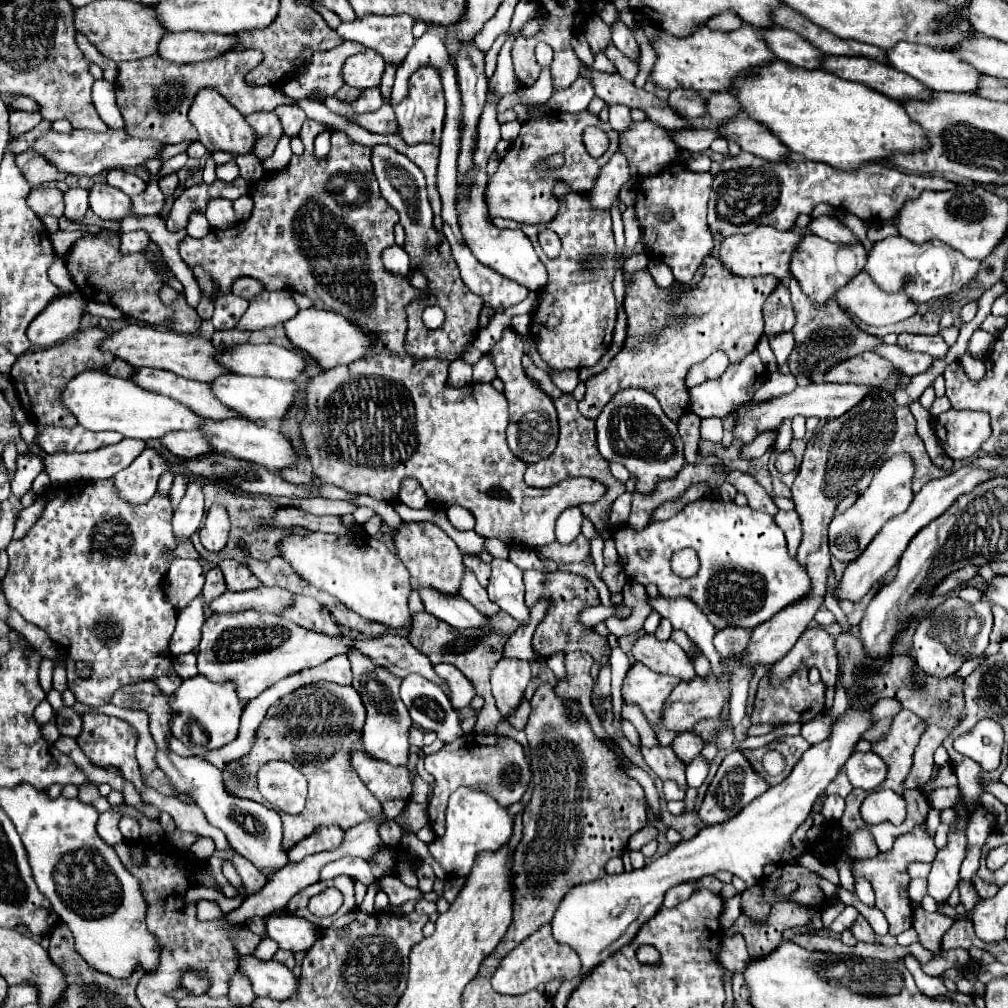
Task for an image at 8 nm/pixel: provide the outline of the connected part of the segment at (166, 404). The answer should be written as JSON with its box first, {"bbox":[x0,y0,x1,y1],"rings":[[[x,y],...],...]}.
{"bbox":[63,371,203,439],"rings":[[[83,371],[63,391],[63,403],[77,421],[91,431],[119,431],[133,439],[161,439],[171,431],[197,431],[203,427],[203,417],[187,405],[171,397],[141,389],[131,379],[111,377],[101,371]]]}

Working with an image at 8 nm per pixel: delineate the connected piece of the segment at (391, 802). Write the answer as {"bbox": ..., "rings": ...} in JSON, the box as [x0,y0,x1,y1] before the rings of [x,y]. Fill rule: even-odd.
{"bbox":[351,741,411,819],"rings":[[[361,741],[355,743],[351,765],[367,789],[381,801],[385,817],[395,819],[403,811],[411,793],[409,771],[405,767],[391,767],[389,763],[379,763],[377,759],[367,757]]]}

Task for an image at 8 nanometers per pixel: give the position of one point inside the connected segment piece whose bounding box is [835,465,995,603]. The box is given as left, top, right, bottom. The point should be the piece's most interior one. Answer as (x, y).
(884, 552)

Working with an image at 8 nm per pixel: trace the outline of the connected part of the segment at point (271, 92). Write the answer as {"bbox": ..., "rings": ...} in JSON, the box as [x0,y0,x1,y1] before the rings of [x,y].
{"bbox":[115,49,281,143],"rings":[[[255,49],[245,51],[231,51],[231,55],[223,55],[223,59],[215,59],[211,63],[171,63],[167,59],[161,59],[159,55],[145,57],[139,61],[127,61],[119,63],[119,73],[115,79],[115,95],[117,95],[117,107],[121,113],[157,113],[153,123],[131,127],[131,135],[139,137],[155,137],[163,139],[163,143],[183,143],[183,141],[195,141],[197,131],[187,119],[187,111],[191,107],[191,101],[195,93],[201,89],[217,89],[223,93],[234,107],[241,111],[241,115],[251,115],[255,111],[273,111],[281,105],[281,91],[275,87],[249,87],[245,83],[245,75],[255,69],[263,61],[263,53]]]}

